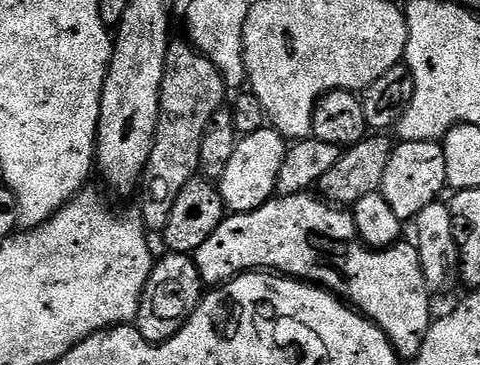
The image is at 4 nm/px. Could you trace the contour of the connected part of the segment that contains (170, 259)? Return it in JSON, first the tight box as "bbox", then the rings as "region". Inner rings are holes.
{"bbox":[134,253,206,343],"region":[[[164,253],[164,256],[155,260],[150,277],[142,289],[142,297],[138,305],[138,313],[134,320],[137,331],[142,333],[142,337],[148,343],[164,343],[172,339],[186,325],[186,321],[198,309],[201,299],[206,294],[206,284],[196,268],[196,260],[192,255],[177,255],[175,253]]]}

